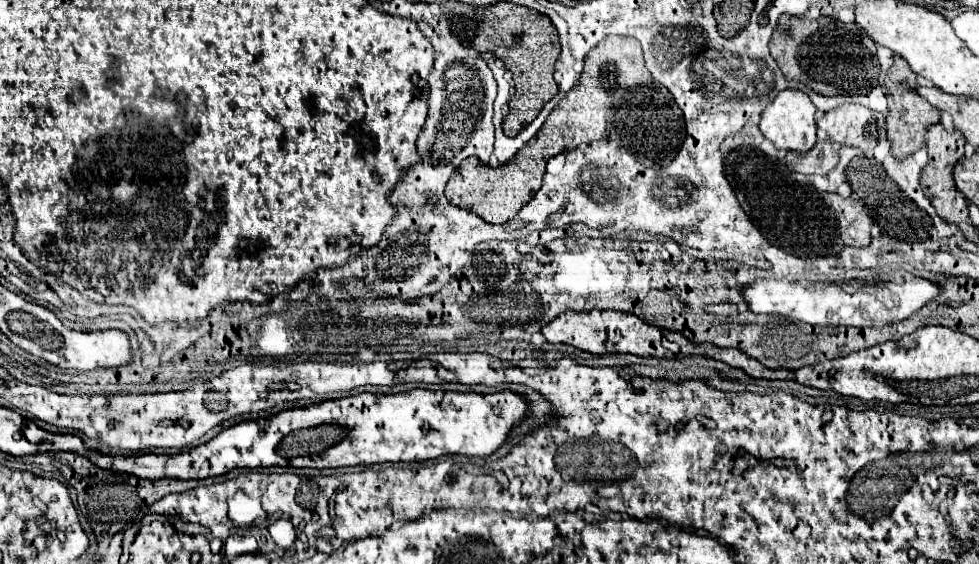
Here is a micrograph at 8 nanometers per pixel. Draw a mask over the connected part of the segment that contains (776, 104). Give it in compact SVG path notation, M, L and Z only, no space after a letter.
M785 89L765 107L765 111L761 115L761 125L759 127L761 127L761 133L765 135L765 139L775 143L777 149L805 153L817 141L817 135L815 135L817 133L815 113L817 113L817 107L811 103L811 99L803 91L799 91L799 89Z

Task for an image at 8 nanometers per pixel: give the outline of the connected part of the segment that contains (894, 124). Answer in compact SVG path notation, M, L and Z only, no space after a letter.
M917 93L891 97L891 111L887 115L887 135L893 151L909 153L909 149L921 149L925 145L925 133L929 125L941 121L941 111L927 103Z

